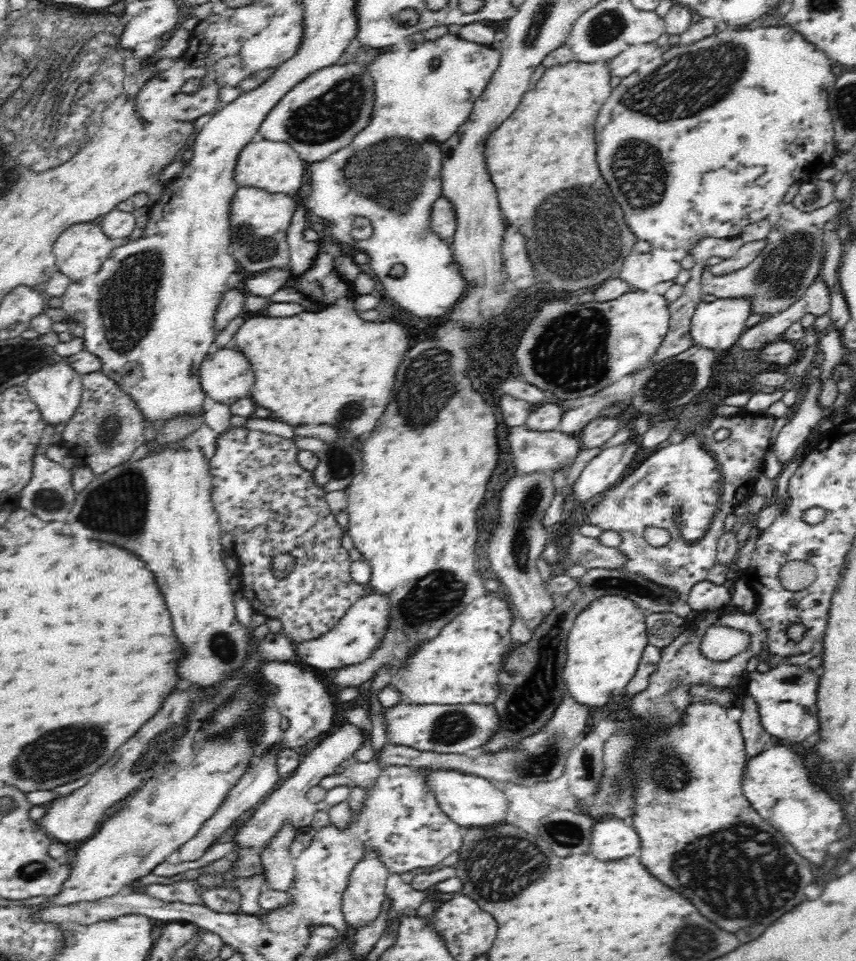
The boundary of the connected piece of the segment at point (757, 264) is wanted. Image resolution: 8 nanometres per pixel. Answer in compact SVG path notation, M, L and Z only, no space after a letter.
M832 200L832 204L810 212L793 208L791 202L780 203L766 218L772 225L772 232L766 239L766 246L755 260L746 268L720 276L712 272L710 266L706 266L701 274L702 293L724 299L754 296L754 314L772 316L786 310L794 301L802 298L806 288L816 280L821 270L826 243L815 240L810 235L816 230L816 226L820 230L822 224L834 220L839 210L837 200Z

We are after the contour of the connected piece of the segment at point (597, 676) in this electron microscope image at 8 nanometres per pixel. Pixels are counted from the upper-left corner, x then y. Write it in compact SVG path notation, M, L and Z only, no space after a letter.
M605 594L590 601L575 618L566 644L567 692L590 708L624 698L624 690L637 673L648 641L648 616L652 612L624 595Z

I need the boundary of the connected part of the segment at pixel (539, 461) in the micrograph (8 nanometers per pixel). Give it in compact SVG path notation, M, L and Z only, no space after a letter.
M525 426L514 427L510 430L510 452L514 455L514 465L518 474L532 474L534 472L553 473L558 470L568 470L570 464L580 456L583 449L579 434L568 434L562 430L543 433L527 429Z

